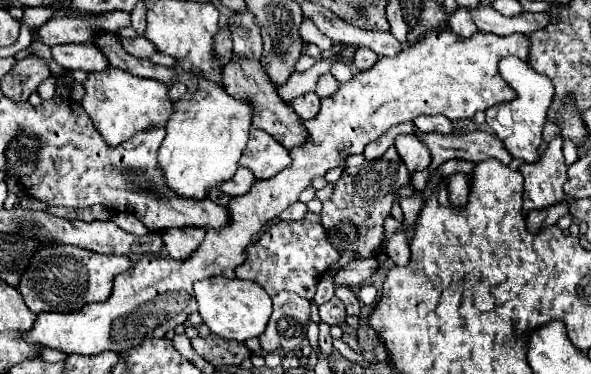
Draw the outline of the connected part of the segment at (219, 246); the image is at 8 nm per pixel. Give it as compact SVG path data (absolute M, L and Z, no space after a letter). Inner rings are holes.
M450 30L440 32L428 32L424 38L420 38L416 44L402 48L392 58L378 58L378 62L364 72L356 72L352 80L340 82L338 90L322 98L320 110L314 118L304 120L304 128L308 132L308 138L302 146L290 148L292 166L284 172L276 174L272 180L256 180L248 194L234 196L228 202L228 214L230 222L224 228L206 228L206 236L202 244L196 248L196 252L190 258L184 260L172 260L170 256L142 256L134 270L116 276L114 288L108 300L100 304L88 304L76 312L40 312L36 316L34 326L22 334L22 338L28 344L40 344L46 348L56 348L64 354L80 354L80 356L92 356L104 350L120 352L124 348L134 348L140 344L140 340L152 336L162 338L168 330L174 330L178 324L184 324L186 318L196 312L196 298L192 292L192 284L196 280L204 280L210 276L236 276L234 270L244 264L246 260L246 248L252 244L254 236L260 232L260 228L266 226L266 222L274 220L282 210L286 210L290 204L298 202L298 196L302 190L306 190L316 176L324 176L328 170L336 166L344 166L344 158L350 154L362 154L366 144L382 136L386 130L390 130L396 124L410 122L420 114L442 114L450 120L460 118L472 118L478 110L486 110L494 104L502 104L516 98L516 92L508 88L504 80L500 80L500 74L496 72L498 60L504 56L518 56L522 60L528 60L528 36L510 34L510 36L492 36L484 32L476 32L472 38L456 36Z

